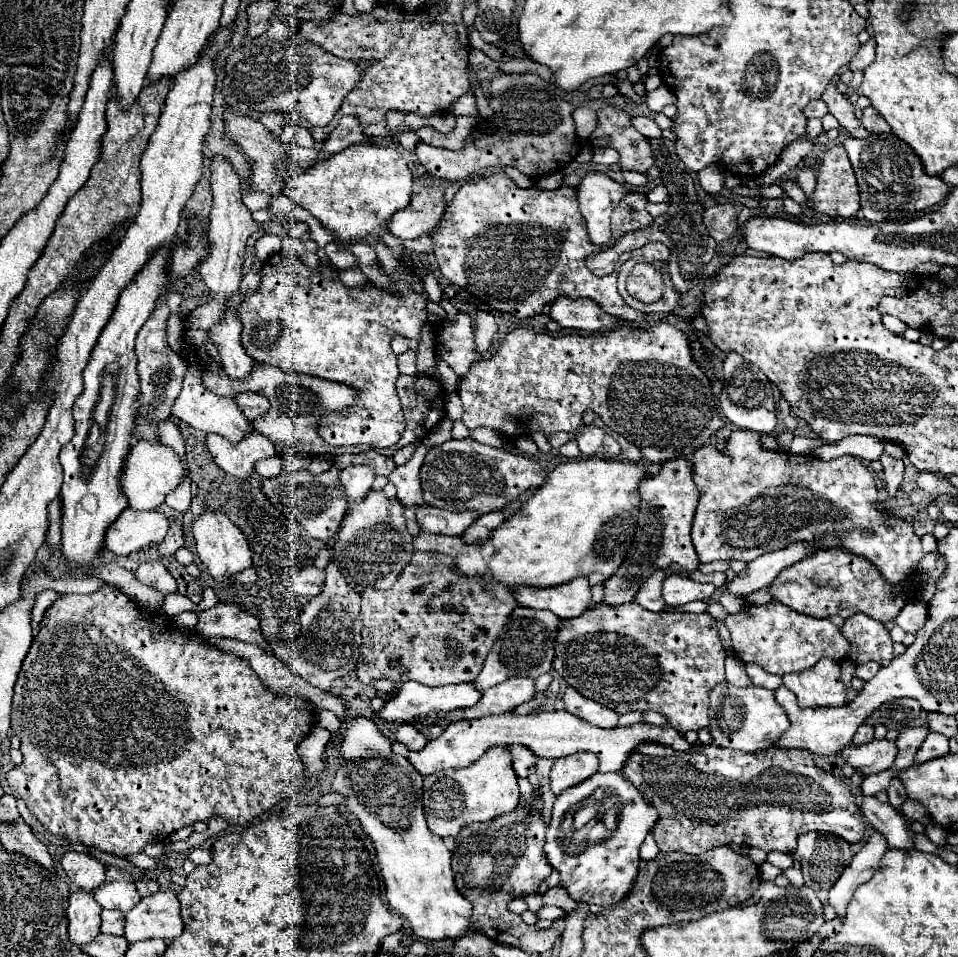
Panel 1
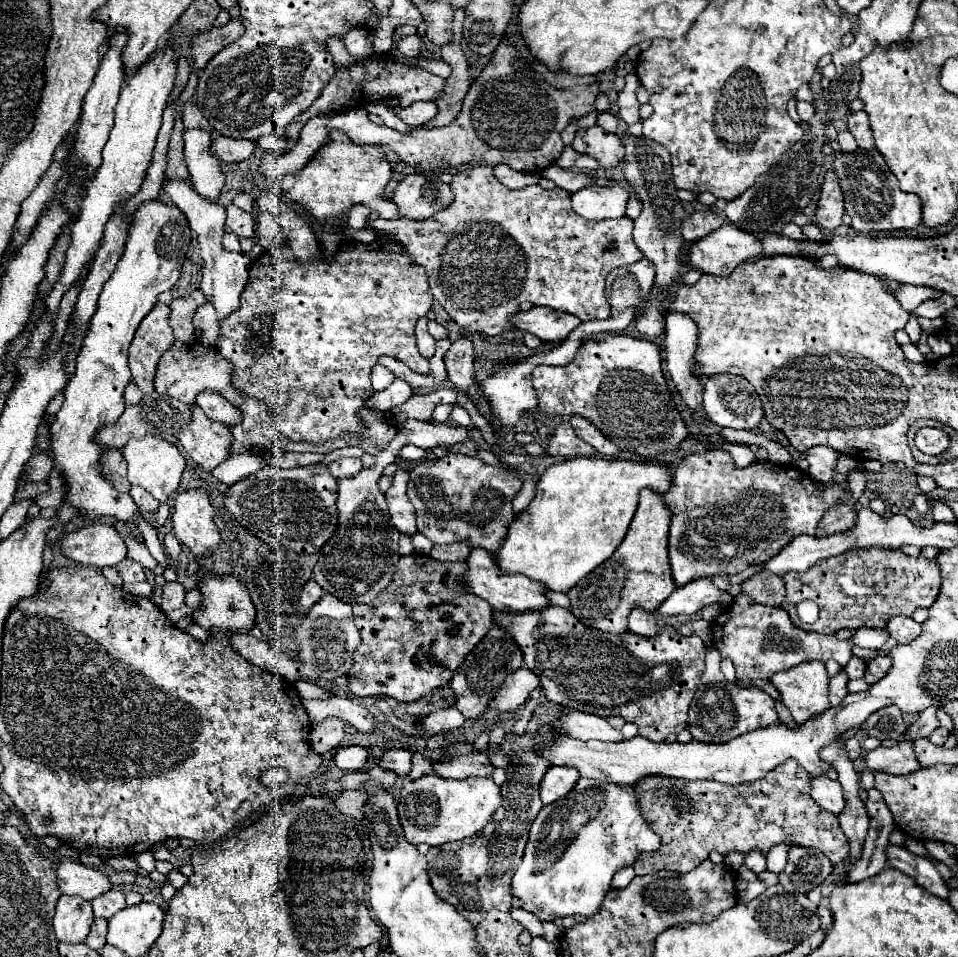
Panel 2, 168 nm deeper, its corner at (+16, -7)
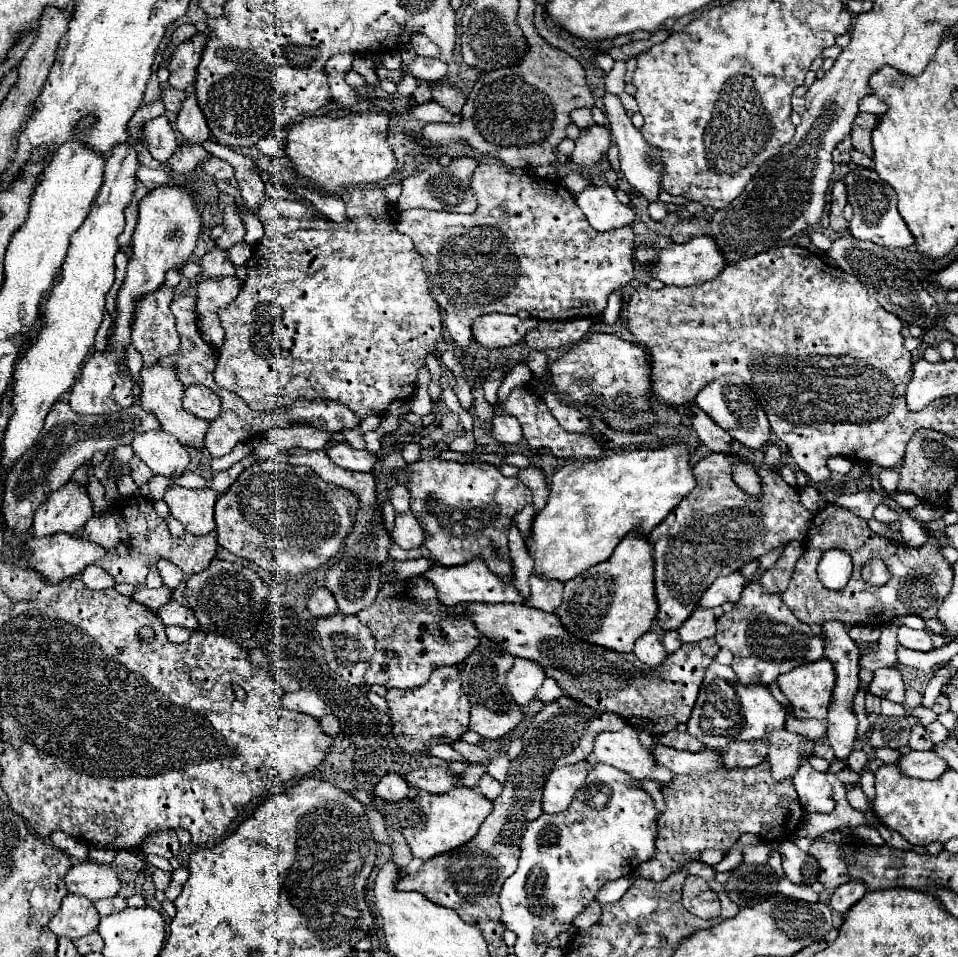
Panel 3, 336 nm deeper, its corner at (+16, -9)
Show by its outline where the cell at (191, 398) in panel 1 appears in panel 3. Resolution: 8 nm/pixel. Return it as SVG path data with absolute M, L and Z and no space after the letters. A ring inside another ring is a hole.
M56 402L46 416L40 438L36 438L32 450L24 454L20 464L16 464L16 468L8 476L2 500L4 524L12 530L28 530L32 526L34 512L50 498L54 490L62 488L70 480L76 468L88 462L96 452L106 454L116 446L130 444L136 434L148 430L160 430L160 422L154 414L136 404L110 416L80 416L66 402Z

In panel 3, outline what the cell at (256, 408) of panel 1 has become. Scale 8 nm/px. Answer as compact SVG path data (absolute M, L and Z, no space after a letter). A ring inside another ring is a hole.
M188 386L184 390L184 408L188 408L188 412L196 414L198 418L212 420L220 416L222 402L216 392L212 394L212 390L204 386Z

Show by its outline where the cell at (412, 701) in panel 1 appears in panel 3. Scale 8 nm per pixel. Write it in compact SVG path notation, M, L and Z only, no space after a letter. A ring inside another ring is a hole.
M298 690L292 694L284 694L280 704L288 710L296 710L302 714L308 712L314 718L324 718L324 716L332 714L332 708L318 694L314 694L310 690Z

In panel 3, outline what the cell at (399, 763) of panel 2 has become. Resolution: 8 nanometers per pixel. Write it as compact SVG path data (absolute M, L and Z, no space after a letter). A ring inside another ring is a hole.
M390 772L382 776L382 780L376 784L374 794L384 798L386 802L398 802L408 796L408 790L410 790L410 784L406 782L406 778L396 772Z

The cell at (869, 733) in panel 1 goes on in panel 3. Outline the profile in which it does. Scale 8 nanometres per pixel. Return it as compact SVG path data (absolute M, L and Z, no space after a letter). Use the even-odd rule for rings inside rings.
M852 750L852 754L848 756L848 768L854 772L862 772L868 764L868 756L864 750Z

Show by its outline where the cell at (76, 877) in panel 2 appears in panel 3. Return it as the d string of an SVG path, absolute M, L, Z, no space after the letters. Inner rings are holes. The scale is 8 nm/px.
M82 862L68 870L64 876L64 884L70 894L84 896L88 900L110 898L120 890L120 880L110 866Z

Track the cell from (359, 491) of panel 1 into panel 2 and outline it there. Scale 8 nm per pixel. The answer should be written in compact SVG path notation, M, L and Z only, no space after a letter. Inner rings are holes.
M340 458L328 464L328 470L334 478L350 478L362 470L360 458Z

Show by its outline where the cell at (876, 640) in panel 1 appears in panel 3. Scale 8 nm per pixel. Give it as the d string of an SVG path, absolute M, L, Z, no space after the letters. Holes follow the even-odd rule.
M878 668L870 682L870 692L880 698L888 698L892 702L904 700L904 678L898 668Z

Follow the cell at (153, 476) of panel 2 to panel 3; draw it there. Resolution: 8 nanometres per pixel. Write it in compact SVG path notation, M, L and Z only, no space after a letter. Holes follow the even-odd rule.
M162 430L136 436L132 440L132 448L134 456L138 456L154 474L160 476L180 476L190 462L188 448L180 446L176 438Z

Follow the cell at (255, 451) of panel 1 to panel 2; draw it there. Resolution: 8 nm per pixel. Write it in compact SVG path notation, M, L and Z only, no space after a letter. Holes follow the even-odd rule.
M196 404L190 406L190 412L190 422L176 432L176 438L196 464L212 472L230 456L232 434L226 424L204 416Z

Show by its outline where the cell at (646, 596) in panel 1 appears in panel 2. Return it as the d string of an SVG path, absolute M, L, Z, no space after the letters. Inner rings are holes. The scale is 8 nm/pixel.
M632 610L630 614L630 630L632 632L642 632L644 638L652 638L658 634L658 626L653 614L644 612L644 610ZM642 626L642 628L640 628Z

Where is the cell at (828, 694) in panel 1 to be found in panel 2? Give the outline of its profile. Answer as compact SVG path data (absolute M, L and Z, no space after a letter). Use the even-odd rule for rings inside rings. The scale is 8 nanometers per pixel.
M818 660L772 676L772 684L782 694L784 706L798 724L828 710L828 680L826 666Z

